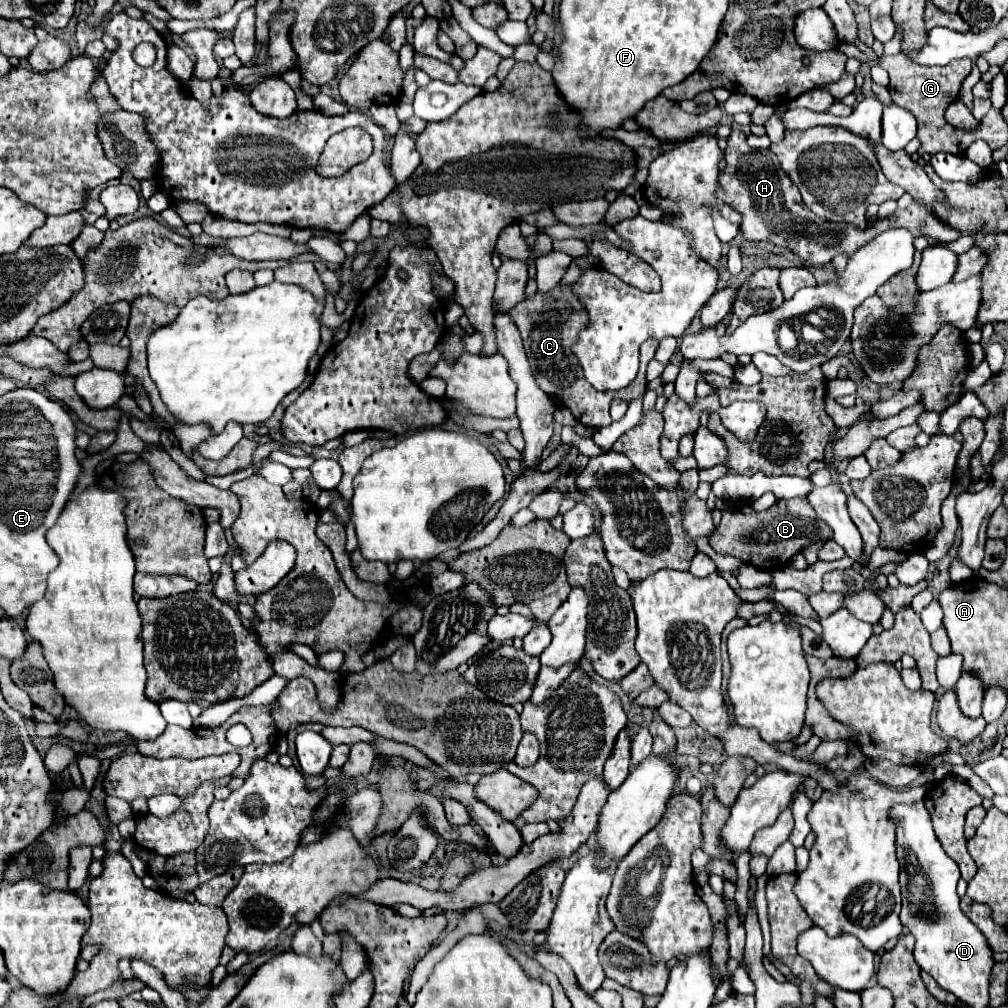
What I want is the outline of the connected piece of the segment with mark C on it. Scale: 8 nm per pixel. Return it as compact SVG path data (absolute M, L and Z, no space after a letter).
M558 286L550 294L536 294L534 298L522 300L514 310L510 310L510 320L514 320L516 328L522 334L524 340L524 350L528 354L528 362L532 366L534 378L538 386L552 398L558 400L558 404L566 406L580 424L590 426L590 428L602 428L612 422L610 418L610 402L612 398L624 398L624 400L634 400L636 396L644 394L646 390L646 366L654 358L654 352L658 348L658 342L652 340L648 350L640 350L640 380L632 382L628 388L618 390L618 392L598 392L594 390L586 378L580 372L578 360L570 354L570 344L576 342L576 336L582 328L588 324L588 314L584 312L580 300L572 294L570 286Z

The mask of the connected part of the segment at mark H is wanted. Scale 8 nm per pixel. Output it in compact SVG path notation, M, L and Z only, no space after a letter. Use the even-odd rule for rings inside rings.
M738 128L732 130L732 134L726 138L728 146L724 150L726 154L726 168L718 176L720 194L724 204L730 204L740 216L740 234L744 240L756 240L756 242L770 242L778 248L790 250L792 254L800 256L808 264L828 264L838 254L854 254L858 248L862 248L868 240L872 240L876 234L892 228L906 228L912 232L912 236L930 236L940 242L952 242L960 236L958 230L950 228L936 216L932 216L926 206L912 202L908 208L898 208L892 216L884 220L870 220L866 228L854 228L852 224L842 222L830 222L814 216L810 208L802 202L802 196L798 192L798 186L788 180L788 176L782 172L780 162L770 150L754 150L746 144L746 134Z

